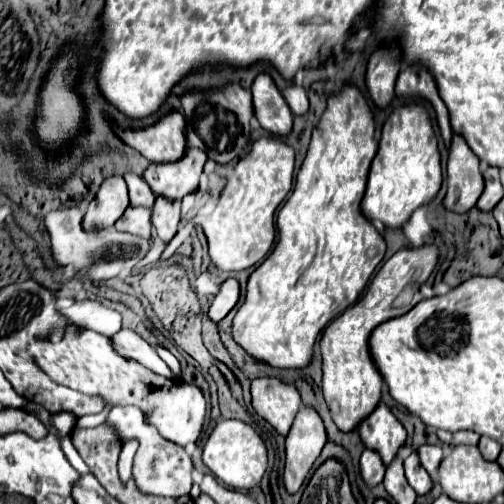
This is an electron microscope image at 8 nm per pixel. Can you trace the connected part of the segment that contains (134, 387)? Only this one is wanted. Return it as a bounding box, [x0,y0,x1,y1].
[32,323,206,445]

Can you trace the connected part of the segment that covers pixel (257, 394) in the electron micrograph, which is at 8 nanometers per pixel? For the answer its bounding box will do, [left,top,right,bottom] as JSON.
[252,379,302,437]

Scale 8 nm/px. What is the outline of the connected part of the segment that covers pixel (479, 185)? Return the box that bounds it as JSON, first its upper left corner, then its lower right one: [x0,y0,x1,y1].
[444,135,484,213]

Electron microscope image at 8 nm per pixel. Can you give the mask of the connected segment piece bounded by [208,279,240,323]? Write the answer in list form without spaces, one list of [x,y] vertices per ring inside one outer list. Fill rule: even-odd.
[[[226,279],[226,281],[220,285],[220,289],[218,289],[218,293],[216,293],[216,297],[214,297],[212,305],[210,305],[208,317],[210,317],[214,323],[218,323],[220,319],[224,319],[226,313],[238,303],[238,295],[240,295],[238,281],[236,281],[236,279]]]

